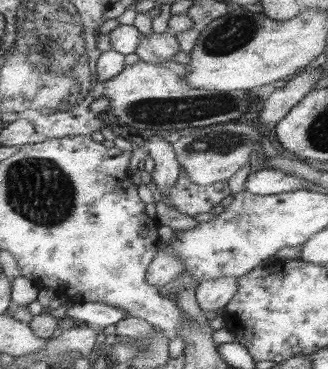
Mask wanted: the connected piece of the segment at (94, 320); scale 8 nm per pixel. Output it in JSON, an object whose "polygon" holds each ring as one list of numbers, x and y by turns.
{"polygon":[[71,302,66,311,67,316,75,322,81,324,91,324,99,327,101,330,111,324,117,324,123,320,128,314,119,307,115,308,110,304,101,304,96,302]]}

